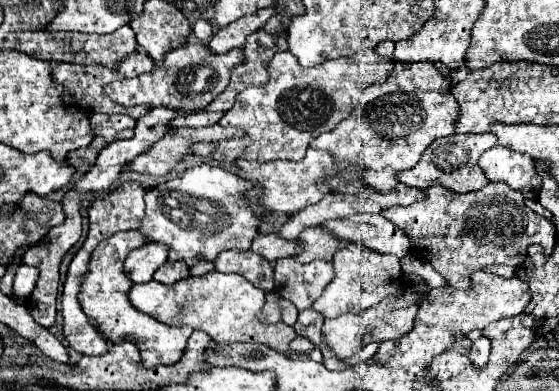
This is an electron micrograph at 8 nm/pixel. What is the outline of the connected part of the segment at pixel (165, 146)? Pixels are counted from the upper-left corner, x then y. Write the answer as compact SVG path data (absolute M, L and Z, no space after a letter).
M219 124L205 126L205 128L175 128L169 130L161 142L153 144L149 152L137 156L129 168L139 174L151 176L167 176L181 160L191 156L191 146L195 142L219 142L243 138L243 130L239 128L223 128Z

